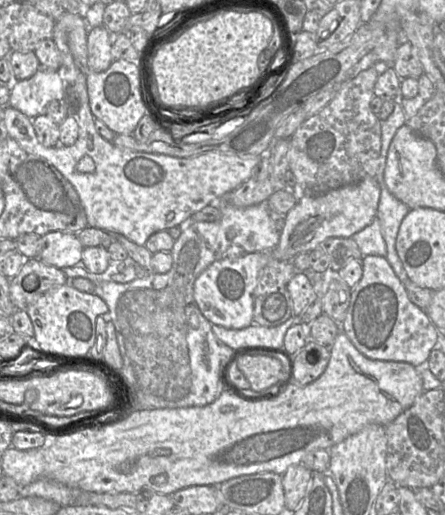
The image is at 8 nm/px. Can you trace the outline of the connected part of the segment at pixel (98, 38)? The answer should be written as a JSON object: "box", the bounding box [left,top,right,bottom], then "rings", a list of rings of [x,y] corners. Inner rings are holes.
{"box":[88,27,114,72],"rings":[[[104,27],[88,28],[88,66],[95,72],[106,71],[114,61],[112,57],[113,35]]]}

